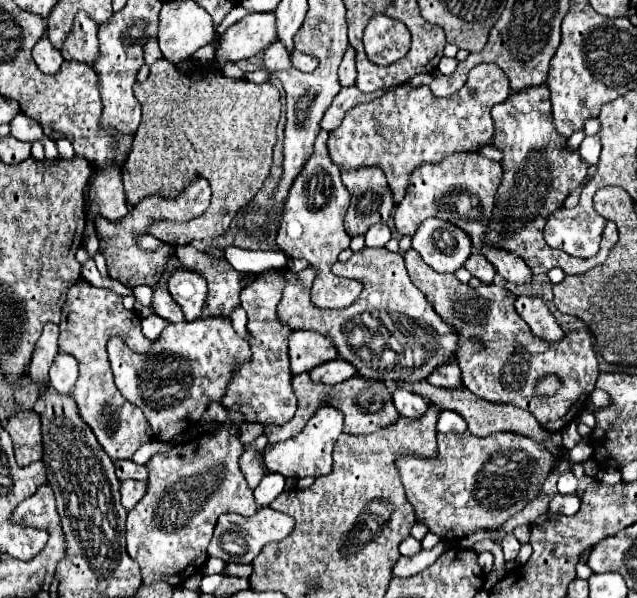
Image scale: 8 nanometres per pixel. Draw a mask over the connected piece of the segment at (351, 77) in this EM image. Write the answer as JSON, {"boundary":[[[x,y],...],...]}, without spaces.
{"boundary":[[[347,46],[347,52],[339,66],[339,82],[341,86],[353,86],[355,84],[355,50]]]}

